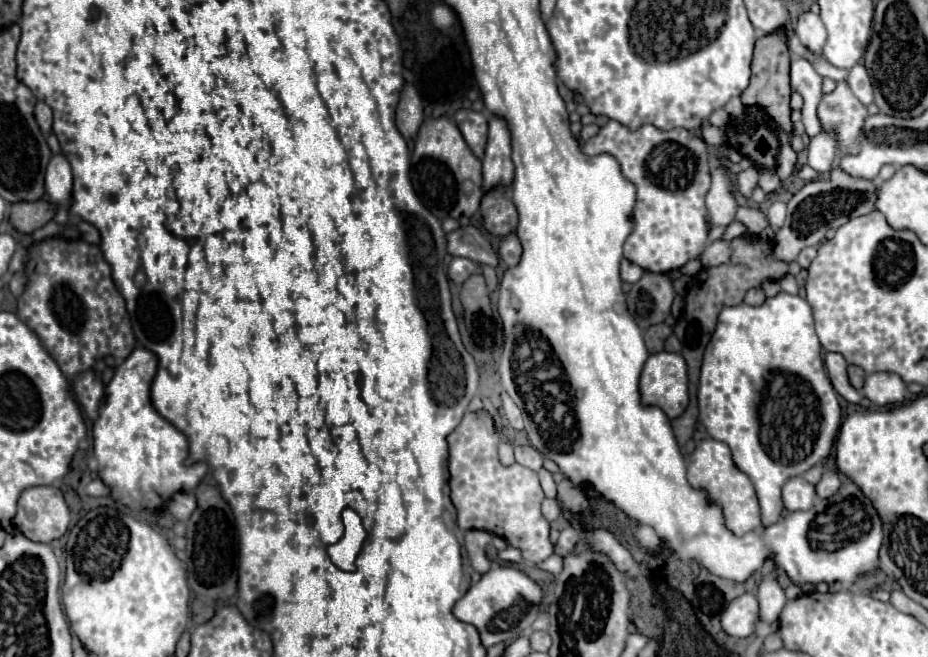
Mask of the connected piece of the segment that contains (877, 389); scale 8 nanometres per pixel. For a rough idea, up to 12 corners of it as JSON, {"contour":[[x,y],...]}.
{"contour":[[897,373],[867,375],[861,393],[877,407],[903,403]]}

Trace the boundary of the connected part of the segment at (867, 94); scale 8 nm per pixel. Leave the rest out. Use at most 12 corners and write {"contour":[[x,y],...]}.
{"contour":[[861,63],[847,83],[863,105],[873,103],[873,85]]}

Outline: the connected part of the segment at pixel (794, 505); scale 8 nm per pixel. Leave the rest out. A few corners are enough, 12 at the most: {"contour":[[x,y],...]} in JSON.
{"contour":[[803,477],[785,483],[787,511],[809,511],[815,487]]}

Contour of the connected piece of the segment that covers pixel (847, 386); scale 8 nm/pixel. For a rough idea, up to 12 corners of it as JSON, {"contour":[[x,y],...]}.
{"contour":[[827,353],[825,365],[835,391],[849,403],[861,395],[847,379],[847,361]]}

